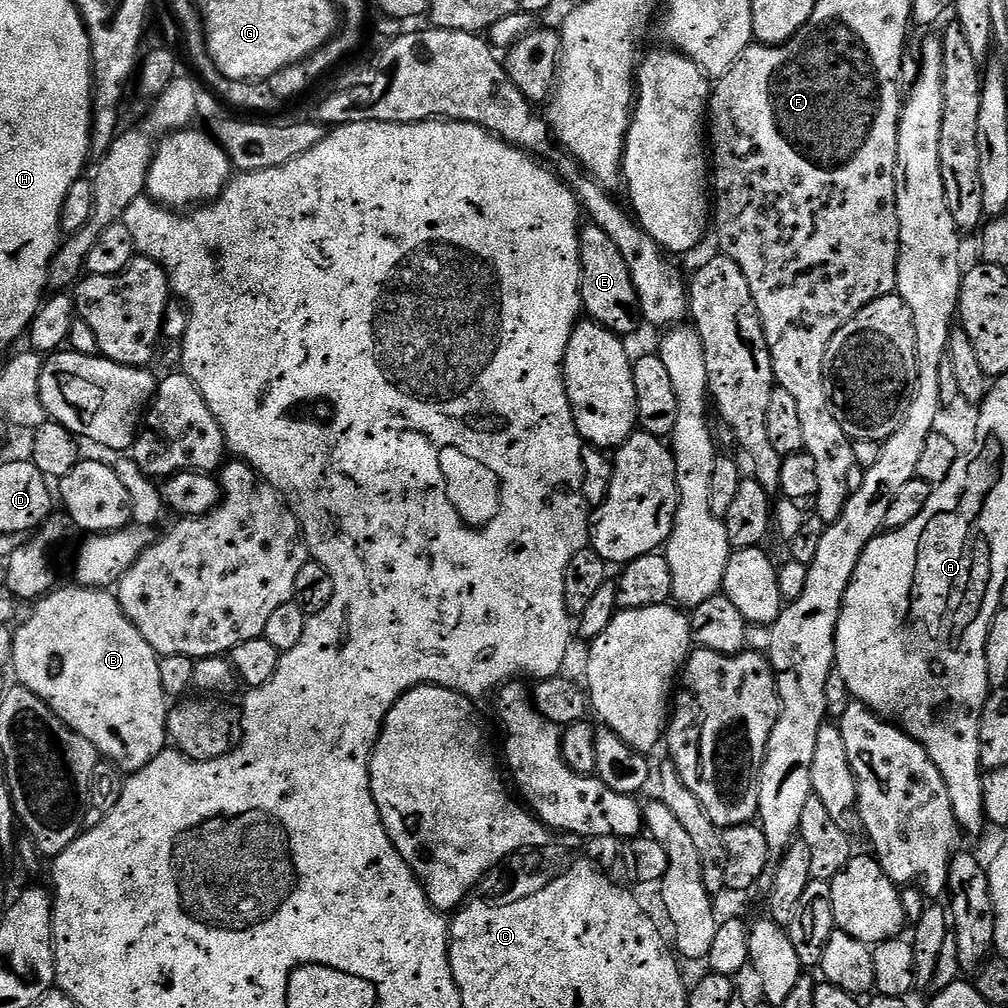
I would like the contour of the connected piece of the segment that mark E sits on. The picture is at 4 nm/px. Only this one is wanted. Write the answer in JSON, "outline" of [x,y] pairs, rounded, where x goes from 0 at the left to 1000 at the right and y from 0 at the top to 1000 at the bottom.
{"outline":[[[586,220],[580,221],[575,228],[575,297],[582,316],[590,317],[597,324],[604,325],[613,334],[624,335],[623,333],[629,332],[639,321],[633,288],[629,286],[629,276],[625,274],[625,268],[621,266],[621,260],[613,244],[609,244],[601,228]]]}

